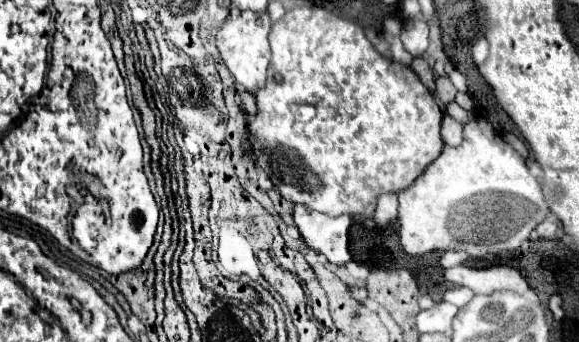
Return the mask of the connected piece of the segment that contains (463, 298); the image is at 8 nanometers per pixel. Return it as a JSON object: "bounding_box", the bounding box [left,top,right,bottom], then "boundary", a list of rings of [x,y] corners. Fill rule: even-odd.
{"bounding_box":[445,287,473,307],"boundary":[[[453,287],[453,289],[449,289],[447,293],[445,293],[445,301],[449,301],[449,303],[453,303],[453,305],[457,305],[457,307],[463,307],[469,299],[473,297],[473,291],[471,289],[465,289],[465,287]]]}

